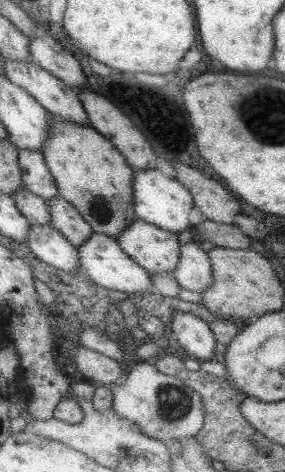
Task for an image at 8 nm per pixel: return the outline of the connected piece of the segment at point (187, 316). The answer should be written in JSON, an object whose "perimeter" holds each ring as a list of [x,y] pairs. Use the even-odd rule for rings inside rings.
{"perimeter":[[[176,311],[168,321],[167,328],[189,356],[205,361],[213,359],[217,341],[206,321],[192,313]]]}

